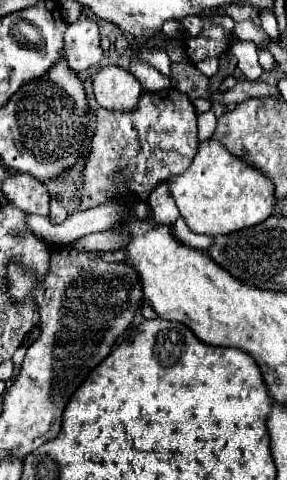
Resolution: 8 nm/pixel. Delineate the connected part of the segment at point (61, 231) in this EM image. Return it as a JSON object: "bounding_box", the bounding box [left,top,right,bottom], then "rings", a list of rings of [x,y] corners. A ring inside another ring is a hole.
{"bounding_box":[26,203,126,245],"rings":[[[106,203],[76,215],[70,215],[64,223],[52,225],[50,219],[40,215],[26,215],[26,227],[42,237],[46,243],[66,245],[94,231],[108,231],[124,219],[126,211],[118,203]]]}

